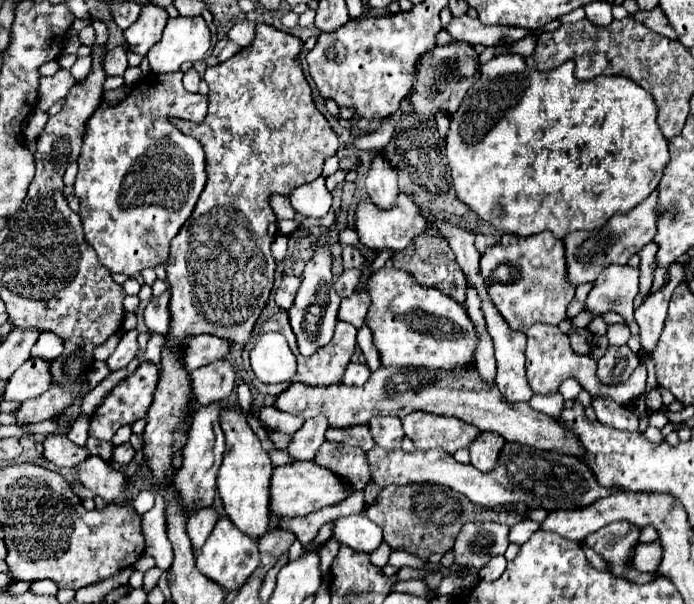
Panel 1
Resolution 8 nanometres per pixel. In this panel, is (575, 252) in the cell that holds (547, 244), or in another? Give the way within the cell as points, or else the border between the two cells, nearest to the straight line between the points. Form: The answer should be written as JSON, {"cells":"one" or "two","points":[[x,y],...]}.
{"cells":"two","points":[[563,239],[566,257],[565,279],[567,283],[570,283],[572,286],[575,287]]}

